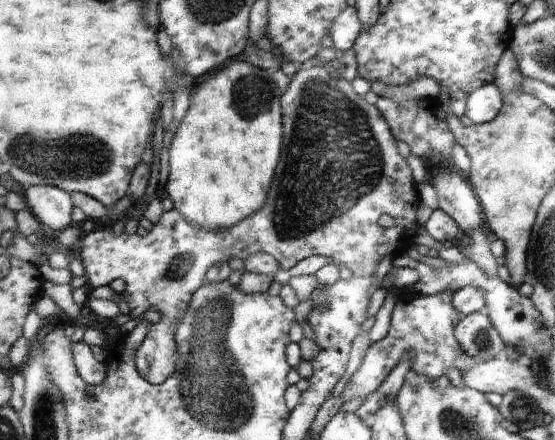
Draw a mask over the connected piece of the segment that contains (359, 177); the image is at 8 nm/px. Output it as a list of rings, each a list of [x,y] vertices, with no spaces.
[[[312,66],[298,70],[284,93],[284,161],[276,167],[276,181],[272,181],[268,205],[263,205],[264,209],[260,208],[258,213],[254,212],[234,227],[215,232],[194,225],[180,210],[172,208],[160,216],[146,236],[124,232],[116,237],[112,230],[98,230],[84,237],[80,257],[89,289],[123,279],[127,289],[122,297],[131,308],[132,319],[142,318],[148,309],[161,314],[160,321],[148,327],[149,332],[136,359],[140,373],[152,384],[164,383],[174,373],[179,356],[175,329],[186,315],[196,291],[206,280],[207,271],[223,263],[226,257],[244,262],[255,253],[262,252],[277,259],[280,268],[289,270],[310,255],[324,256],[332,259],[338,267],[345,265],[354,276],[372,276],[384,255],[391,256],[391,259],[396,255],[392,251],[400,245],[406,227],[420,225],[420,197],[414,187],[412,170],[408,169],[408,163],[404,163],[406,159],[400,157],[389,125],[386,125],[372,100],[358,97],[348,80],[342,79],[342,75],[328,75],[326,67]]]

